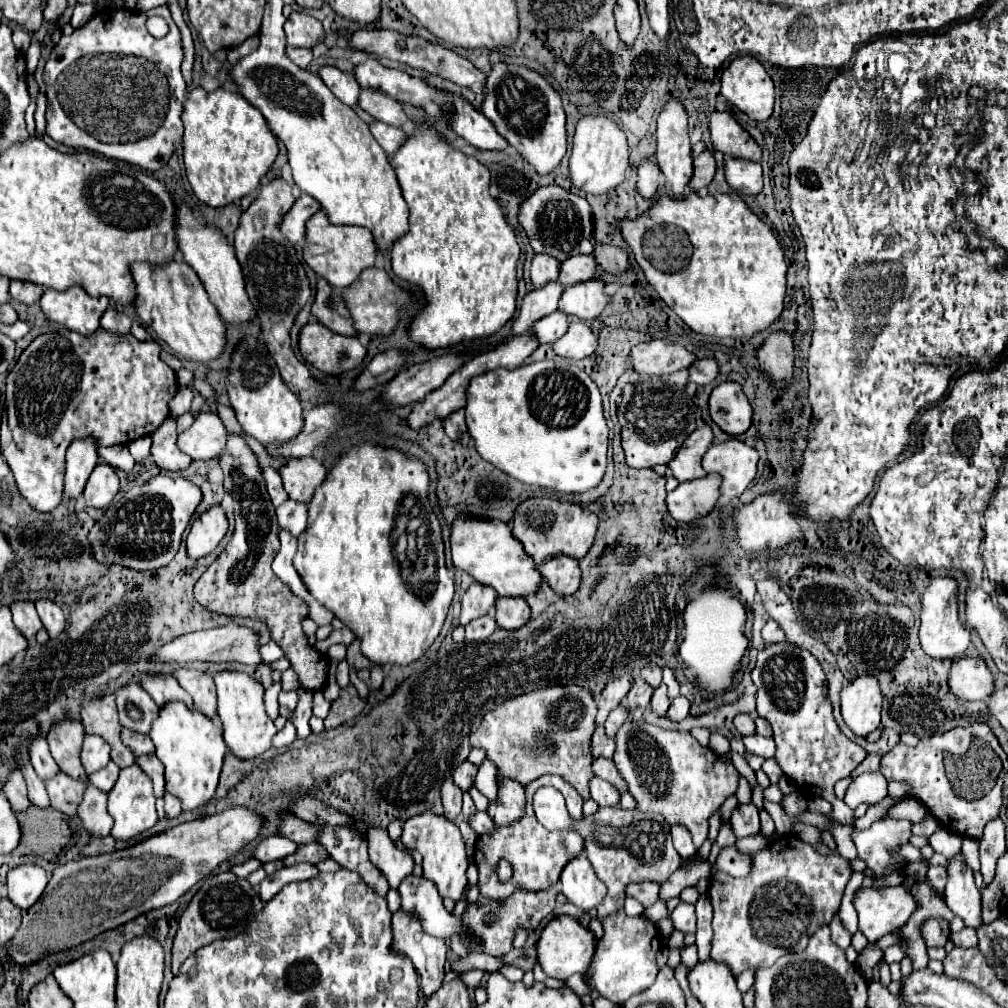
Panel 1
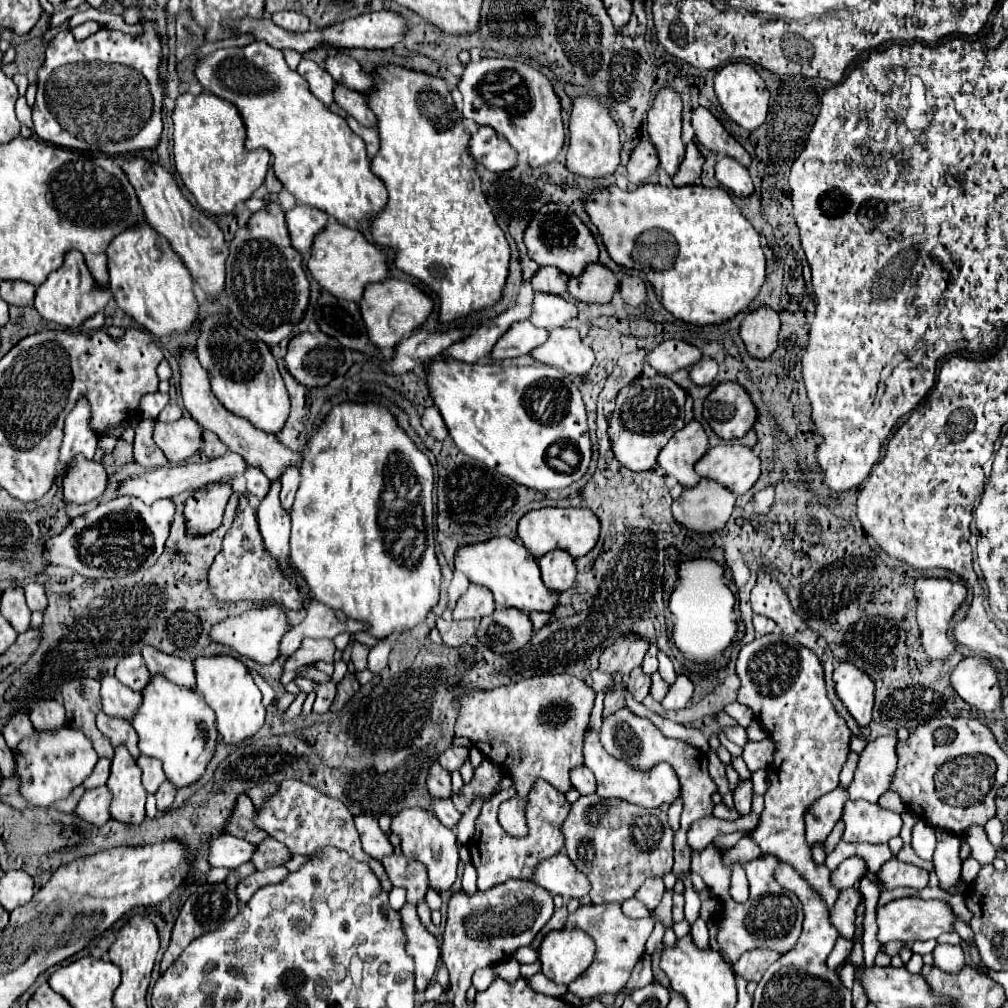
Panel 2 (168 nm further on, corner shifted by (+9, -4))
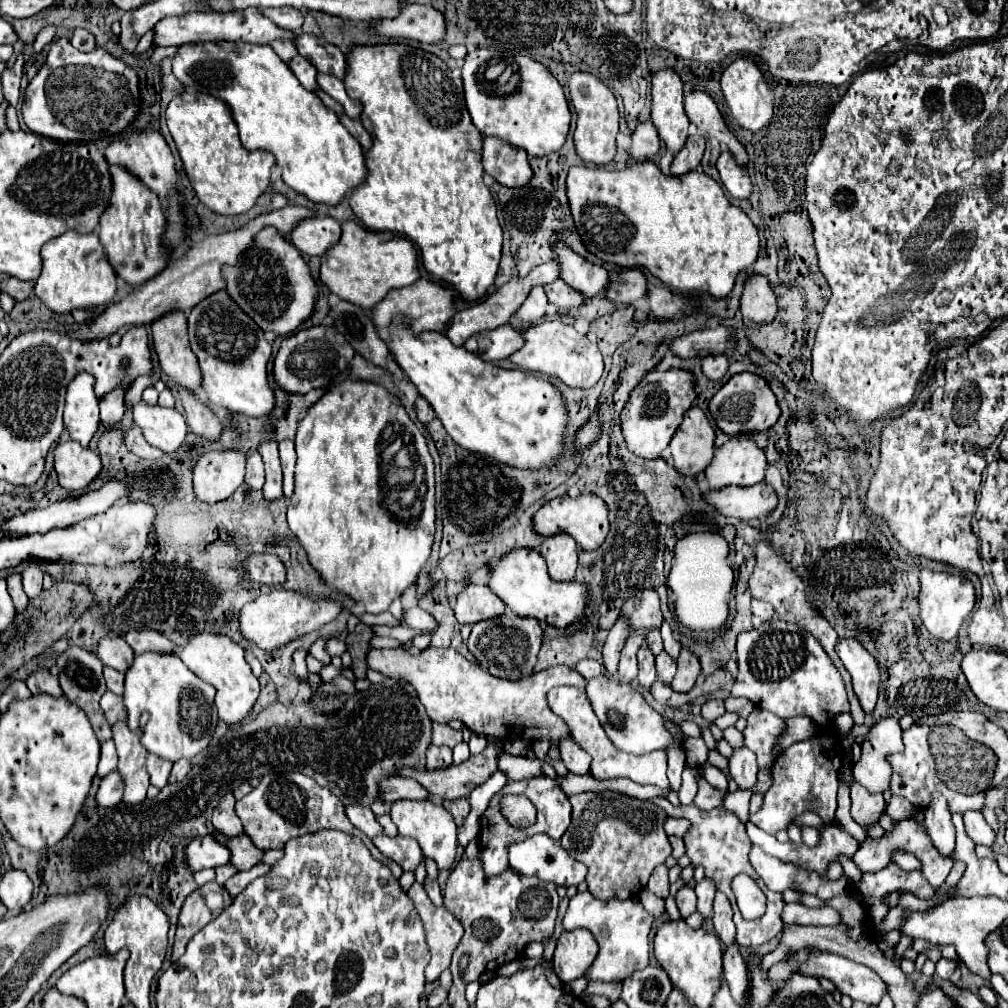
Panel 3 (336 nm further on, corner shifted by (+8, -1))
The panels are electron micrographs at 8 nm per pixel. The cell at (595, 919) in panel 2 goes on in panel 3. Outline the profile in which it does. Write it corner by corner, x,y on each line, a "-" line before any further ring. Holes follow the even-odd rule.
586,891
586,893
578,893
576,897
570,899
570,905
568,905
568,911
566,911
562,923
566,929
584,927
584,929
592,931
592,935
596,937
596,941
600,945
598,957
584,973
584,979
588,979
588,981
610,981
610,979
624,981
636,969
644,969
648,965
648,949
650,949
648,935
652,929
652,921
654,921
654,917
650,913
646,913
646,909
640,903
636,903
634,899
600,901
600,899
594,899

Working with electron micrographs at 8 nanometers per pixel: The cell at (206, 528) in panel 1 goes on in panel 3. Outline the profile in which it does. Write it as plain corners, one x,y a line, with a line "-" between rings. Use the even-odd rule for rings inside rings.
210,451
194,465
194,493
214,505
228,499
244,483
246,457
236,451

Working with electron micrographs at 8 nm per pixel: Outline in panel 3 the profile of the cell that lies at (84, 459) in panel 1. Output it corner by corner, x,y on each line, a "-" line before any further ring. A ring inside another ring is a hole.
88,373
76,375
68,385
66,407
64,407
64,427
70,439
88,447
94,433
98,431
98,399
94,395
94,379

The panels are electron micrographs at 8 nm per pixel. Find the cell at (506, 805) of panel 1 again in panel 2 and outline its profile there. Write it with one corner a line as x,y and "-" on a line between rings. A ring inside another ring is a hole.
485,758
485,760
475,768
473,780
471,780
469,784
465,784
459,794
453,794
453,796
451,796
455,808
457,808
459,812
465,812
465,810
469,808
469,804
473,802
475,796
485,796
485,798
493,796
499,780
501,780
501,768
495,766
495,762
491,762
489,758

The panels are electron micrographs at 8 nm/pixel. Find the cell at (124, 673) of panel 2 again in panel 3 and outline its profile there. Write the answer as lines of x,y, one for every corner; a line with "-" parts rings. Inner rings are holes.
100,639
96,653
104,665
114,667
120,673
126,673
134,661
134,651
124,639

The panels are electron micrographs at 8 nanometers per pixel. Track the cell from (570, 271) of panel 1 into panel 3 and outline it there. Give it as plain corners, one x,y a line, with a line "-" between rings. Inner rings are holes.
624,269
610,275
610,285
606,289
606,299
616,303
636,303
646,297
646,277
638,269

